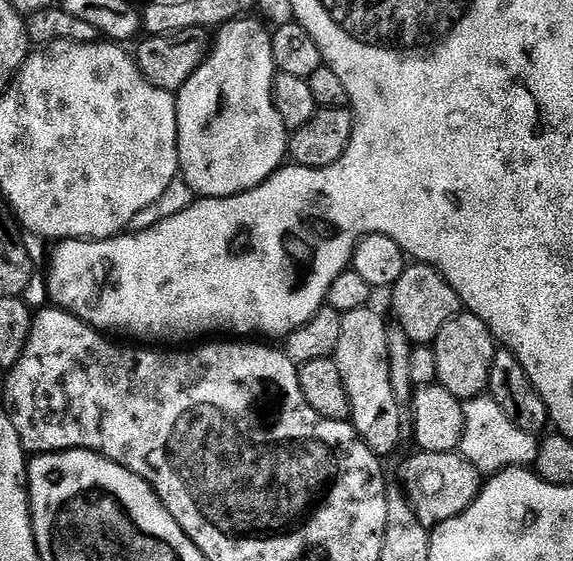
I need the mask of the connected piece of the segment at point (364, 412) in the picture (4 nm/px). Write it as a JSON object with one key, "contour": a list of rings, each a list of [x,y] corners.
{"contour":[[[373,306],[361,307],[360,309],[352,309],[352,313],[343,315],[342,324],[340,325],[340,345],[336,345],[336,353],[334,354],[334,364],[340,369],[340,377],[344,377],[344,387],[348,389],[348,401],[350,402],[350,418],[349,422],[353,423],[356,433],[368,445],[368,449],[372,449],[372,453],[379,457],[387,457],[398,447],[398,442],[401,441],[402,435],[402,415],[404,409],[396,401],[396,393],[392,393],[392,377],[390,376],[390,358],[388,357],[388,337],[386,336],[387,320],[382,320],[382,315],[378,311],[374,311]]]}

